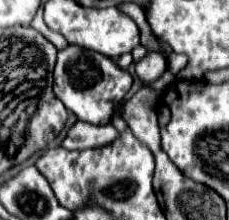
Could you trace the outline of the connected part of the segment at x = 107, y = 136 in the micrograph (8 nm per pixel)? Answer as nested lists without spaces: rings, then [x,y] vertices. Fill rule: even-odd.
[[[78,121],[74,127],[68,129],[66,139],[62,141],[64,149],[94,149],[110,145],[118,139],[118,131],[112,125],[92,125]]]

